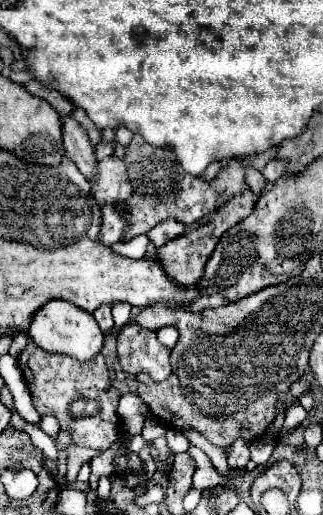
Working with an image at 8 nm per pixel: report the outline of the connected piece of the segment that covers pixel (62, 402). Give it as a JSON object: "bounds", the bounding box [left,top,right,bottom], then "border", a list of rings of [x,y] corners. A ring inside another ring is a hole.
{"bounds":[20,342,120,450],"border":[[[30,342],[28,348],[24,348],[24,352],[20,354],[20,370],[24,374],[30,374],[28,388],[38,414],[56,416],[60,426],[72,434],[74,444],[106,450],[114,442],[120,432],[120,420],[116,412],[120,392],[110,384],[102,354],[92,360],[80,362],[72,360],[72,356],[44,352],[40,346]]]}

